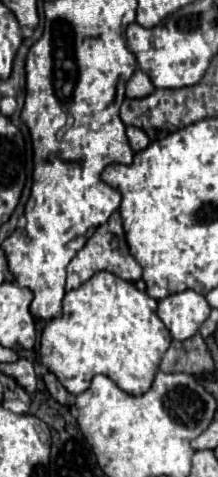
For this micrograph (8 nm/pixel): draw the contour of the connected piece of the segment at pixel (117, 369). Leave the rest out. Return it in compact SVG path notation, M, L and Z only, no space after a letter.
M96 272L80 288L66 292L62 316L46 322L42 336L40 336L42 364L52 374L56 374L58 380L62 382L62 386L74 396L82 394L90 386L92 378L98 374L112 378L124 392L128 392L132 396L140 396L140 394L148 392L148 388L152 386L160 360L172 342L172 336L164 328L156 310L158 310L156 300L150 298L146 292L138 290L132 282L126 282L118 276L114 276L112 272Z

